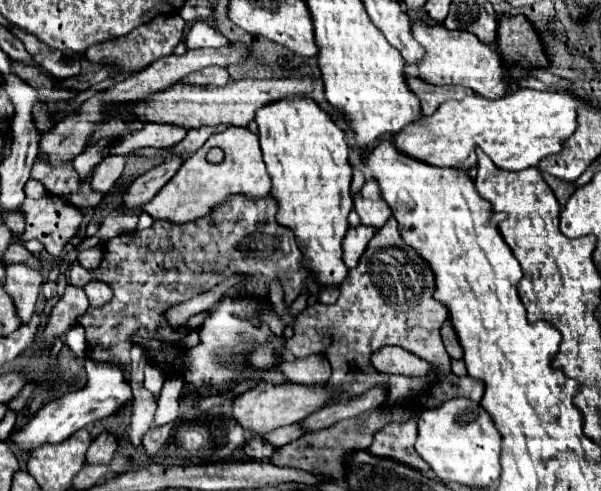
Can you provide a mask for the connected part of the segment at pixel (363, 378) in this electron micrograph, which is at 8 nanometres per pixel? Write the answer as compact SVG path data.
M390 218L384 228L376 230L366 252L356 268L348 272L344 286L340 286L340 298L332 306L312 304L298 318L292 318L284 306L284 294L278 282L270 284L270 302L280 318L294 324L294 338L286 342L286 348L296 358L310 354L322 354L332 366L332 384L340 386L336 400L354 398L368 388L388 382L388 404L408 402L424 390L428 378L386 376L370 366L370 356L382 346L400 346L418 358L430 362L440 376L450 372L450 356L440 338L440 326L448 318L448 308L434 300L434 274L428 262L404 244L400 238L396 218Z

